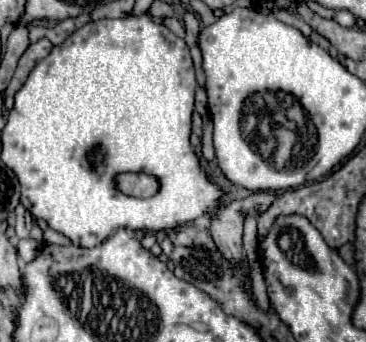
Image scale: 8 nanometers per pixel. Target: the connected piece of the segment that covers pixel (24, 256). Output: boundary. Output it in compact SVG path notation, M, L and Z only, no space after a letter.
M25 238L25 240L21 240L21 242L19 242L17 252L19 252L21 262L23 262L23 264L29 264L31 260L35 260L35 256L37 256L37 252L39 252L39 246L37 246L37 242L35 242L35 240Z

